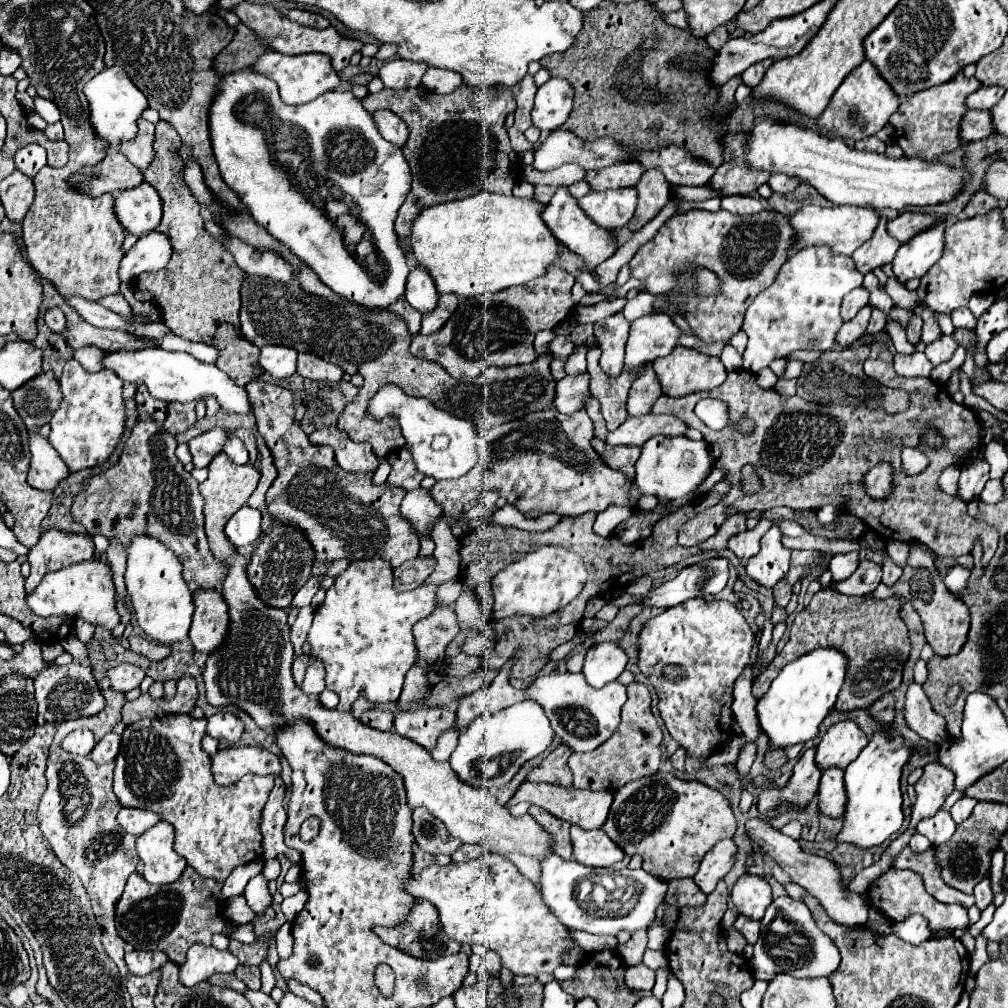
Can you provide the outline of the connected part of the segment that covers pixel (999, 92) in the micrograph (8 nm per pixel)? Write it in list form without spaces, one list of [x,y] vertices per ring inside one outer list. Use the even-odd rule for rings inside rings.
[[[983,86],[971,96],[967,96],[967,106],[971,110],[991,110],[1005,94],[1005,88],[999,86]]]

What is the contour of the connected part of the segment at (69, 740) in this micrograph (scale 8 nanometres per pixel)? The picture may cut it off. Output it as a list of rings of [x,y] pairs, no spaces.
[[[85,728],[73,730],[63,740],[63,750],[71,752],[71,754],[79,754],[79,756],[89,754],[93,750],[93,746],[95,746],[95,736],[91,730],[85,730]]]

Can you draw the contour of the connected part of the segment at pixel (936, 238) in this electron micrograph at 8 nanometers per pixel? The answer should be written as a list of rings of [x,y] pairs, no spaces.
[[[939,220],[931,228],[915,234],[911,240],[901,244],[893,260],[893,272],[899,282],[921,278],[943,256],[945,226],[947,220]]]

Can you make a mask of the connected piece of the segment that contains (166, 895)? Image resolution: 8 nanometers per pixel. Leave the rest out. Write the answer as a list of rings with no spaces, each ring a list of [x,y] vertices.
[[[191,866],[173,884],[149,884],[141,874],[133,872],[125,886],[125,892],[117,904],[117,930],[119,936],[139,950],[165,950],[169,960],[183,964],[187,950],[201,942],[212,944],[215,932],[229,936],[235,924],[223,916],[225,900],[221,900],[221,884],[199,876]]]

